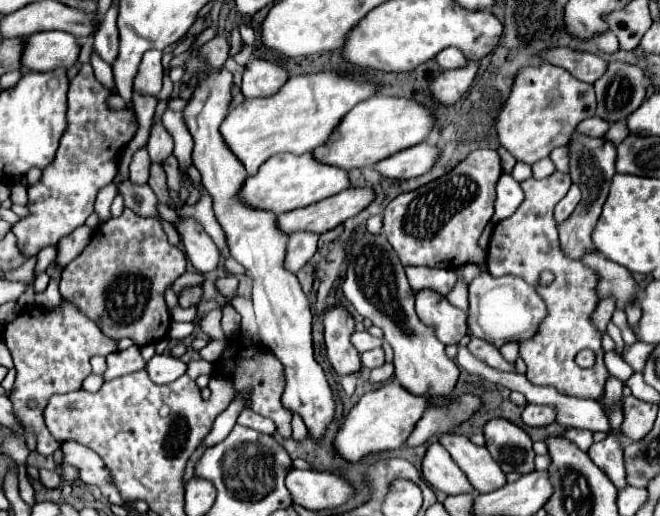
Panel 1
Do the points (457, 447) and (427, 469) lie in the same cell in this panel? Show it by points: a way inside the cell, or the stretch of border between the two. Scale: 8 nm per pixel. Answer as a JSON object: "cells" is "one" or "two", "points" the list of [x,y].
{"cells":"two","points":[[437,440],[452,456],[456,465],[464,472],[468,481],[474,486],[476,493]]}

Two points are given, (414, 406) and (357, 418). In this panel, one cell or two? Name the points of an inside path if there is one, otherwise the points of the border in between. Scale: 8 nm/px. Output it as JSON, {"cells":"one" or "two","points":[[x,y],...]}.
{"cells":"one","points":[[386,413]]}

